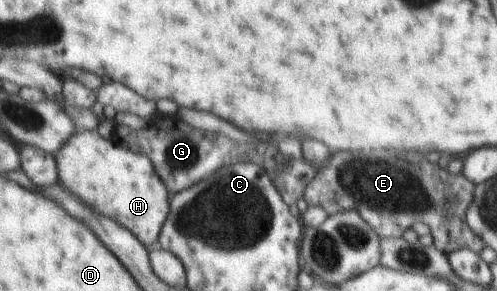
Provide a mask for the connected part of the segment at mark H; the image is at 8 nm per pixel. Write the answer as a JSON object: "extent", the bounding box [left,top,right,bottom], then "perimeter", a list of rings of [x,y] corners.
{"extent":[54,130,170,249],"perimeter":[[[79,130],[54,153],[58,161],[58,185],[92,205],[104,217],[118,221],[151,249],[160,239],[166,217],[170,217],[170,189],[146,154],[120,145],[114,138],[103,139],[97,130]]]}

